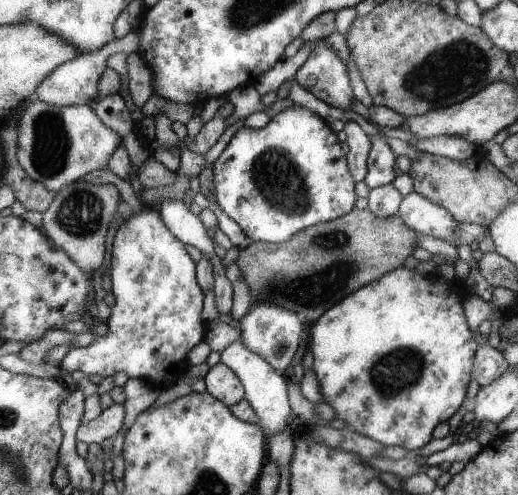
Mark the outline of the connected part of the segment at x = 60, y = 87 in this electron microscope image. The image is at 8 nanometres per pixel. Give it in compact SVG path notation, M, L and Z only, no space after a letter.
M139 27L132 29L128 36L110 41L106 46L103 46L102 49L98 50L98 52L80 55L74 58L74 60L60 65L59 68L39 86L39 90L35 94L34 99L46 102L46 104L50 104L50 106L69 107L72 105L90 105L92 100L94 101L98 98L98 82L107 67L106 60L108 60L108 56L120 52L124 52L130 56L132 52L137 52L138 46L140 46L139 30Z

